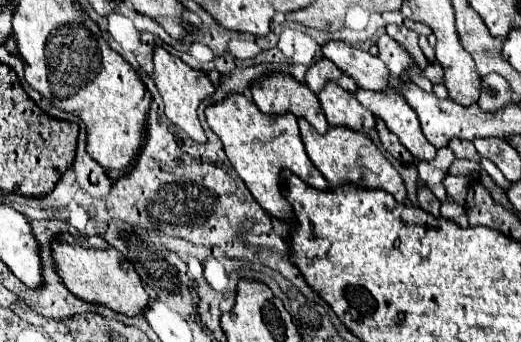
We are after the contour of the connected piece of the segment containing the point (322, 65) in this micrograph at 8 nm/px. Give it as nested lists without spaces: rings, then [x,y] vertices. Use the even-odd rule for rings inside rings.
[[[320,59],[320,61],[316,61],[308,69],[308,73],[306,73],[306,85],[314,93],[320,93],[328,81],[334,81],[336,85],[340,85],[342,89],[346,89],[350,93],[356,93],[358,91],[358,85],[356,85],[356,81],[350,75],[344,75],[332,61]]]

